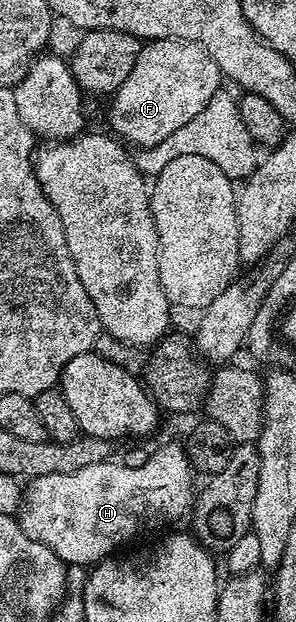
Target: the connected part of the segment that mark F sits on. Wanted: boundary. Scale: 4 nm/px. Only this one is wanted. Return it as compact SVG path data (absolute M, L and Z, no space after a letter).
M189 41L147 42L134 63L134 71L126 75L126 83L111 94L112 106L108 109L111 132L129 146L154 147L202 112L213 95L221 92L220 81L218 63L201 45Z

